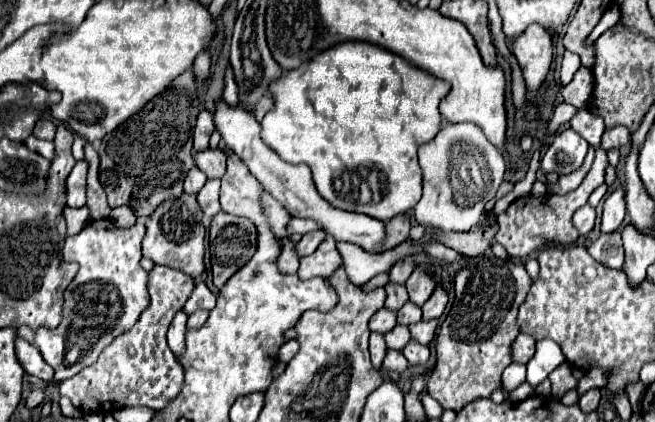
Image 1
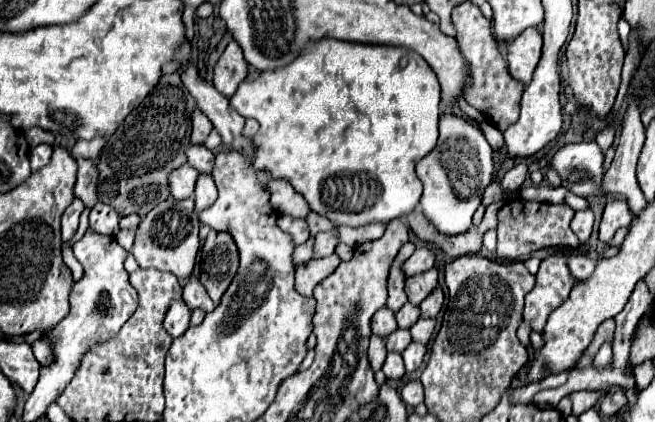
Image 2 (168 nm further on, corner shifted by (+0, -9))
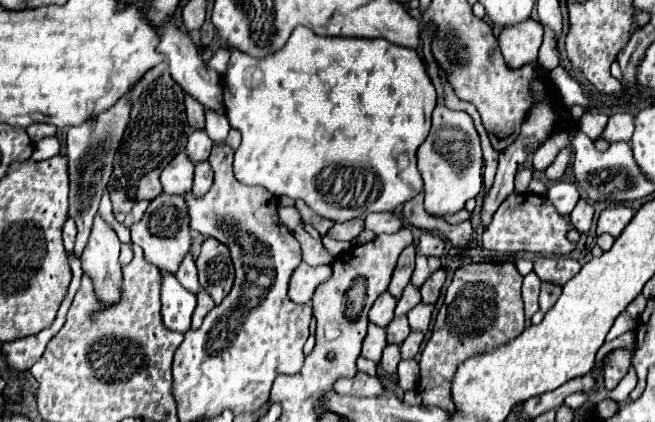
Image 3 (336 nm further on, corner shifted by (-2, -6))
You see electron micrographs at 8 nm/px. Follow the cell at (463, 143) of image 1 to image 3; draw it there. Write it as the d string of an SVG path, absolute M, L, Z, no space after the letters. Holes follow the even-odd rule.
M437 104L433 112L433 128L417 150L417 168L425 182L425 208L431 214L443 218L463 210L465 202L475 198L483 186L483 152L473 118L467 112L455 112Z

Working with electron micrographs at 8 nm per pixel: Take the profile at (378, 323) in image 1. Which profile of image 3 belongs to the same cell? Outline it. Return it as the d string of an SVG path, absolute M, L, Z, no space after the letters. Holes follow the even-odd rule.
M383 292L383 294L375 300L373 308L369 310L369 320L371 320L373 324L381 326L381 328L387 328L389 322L393 320L393 310L395 310L395 306L397 306L397 300L395 300L389 292Z

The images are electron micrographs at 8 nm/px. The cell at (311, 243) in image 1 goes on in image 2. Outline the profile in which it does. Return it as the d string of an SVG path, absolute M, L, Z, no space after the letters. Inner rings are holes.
M337 229L317 233L315 235L315 257L327 257L335 253L335 247L339 245L339 233Z

